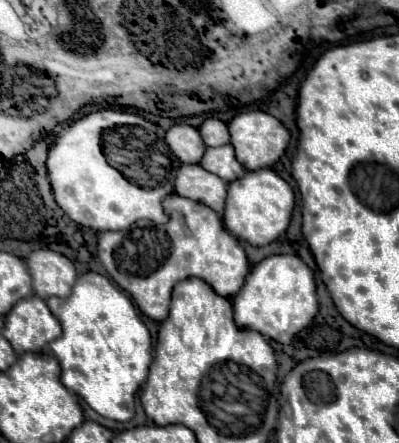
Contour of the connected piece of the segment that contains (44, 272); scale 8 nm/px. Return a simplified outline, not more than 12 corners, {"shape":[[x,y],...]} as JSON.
{"shape":[[53,250],[27,258],[39,298],[69,296],[71,260]]}

